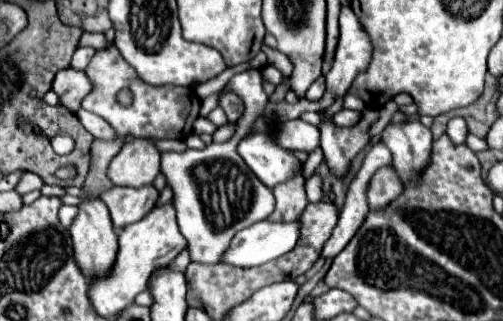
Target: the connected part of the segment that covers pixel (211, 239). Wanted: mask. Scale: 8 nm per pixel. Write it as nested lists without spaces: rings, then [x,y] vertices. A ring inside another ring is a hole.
[[[250,68],[232,76],[228,88],[246,102],[246,110],[236,122],[236,132],[228,142],[212,142],[202,150],[188,148],[184,152],[162,152],[160,172],[166,176],[166,184],[172,188],[172,202],[180,232],[188,242],[190,258],[204,264],[218,264],[220,254],[224,254],[236,232],[266,220],[274,210],[272,190],[256,178],[256,174],[236,152],[238,142],[244,138],[244,134],[248,134],[252,124],[264,116],[264,108],[268,104],[268,96],[262,90],[260,70]]]

